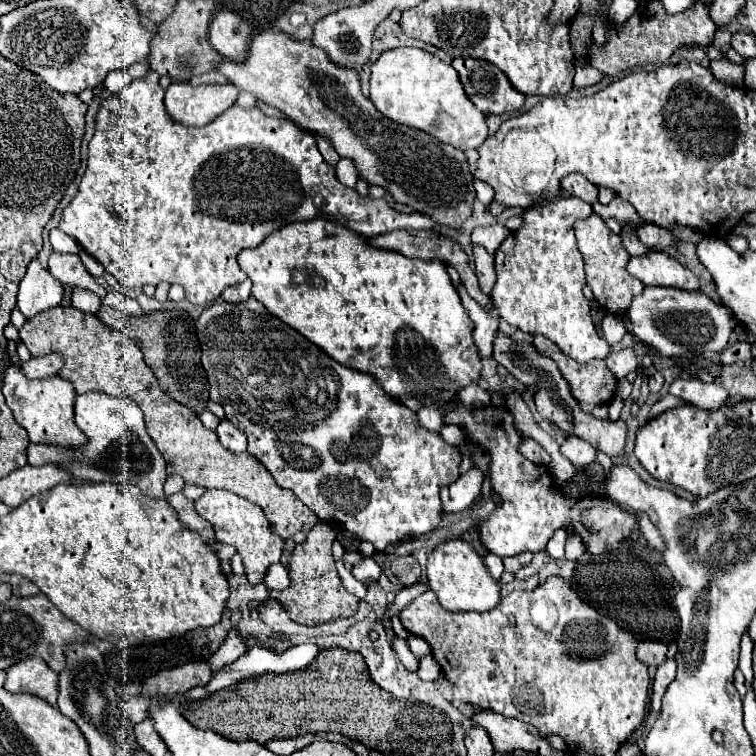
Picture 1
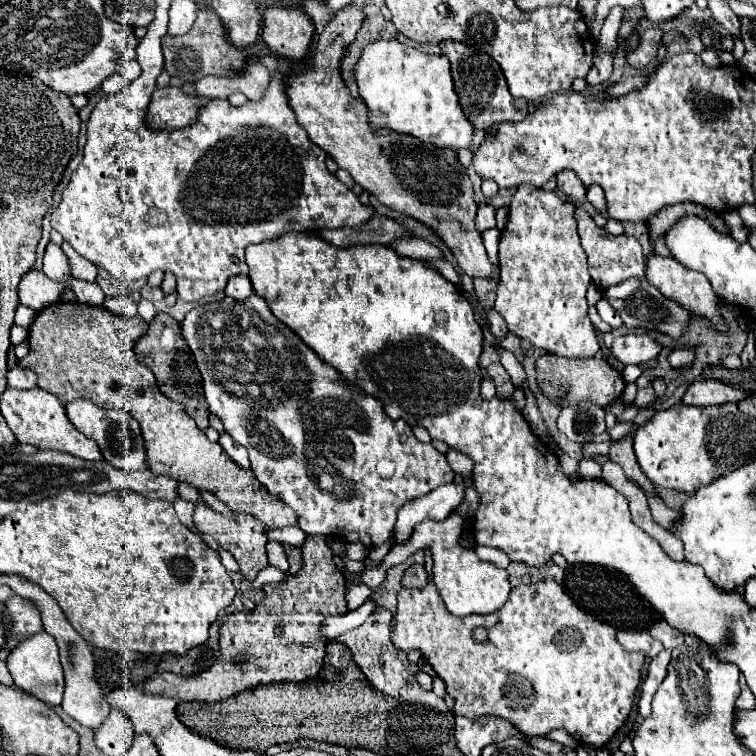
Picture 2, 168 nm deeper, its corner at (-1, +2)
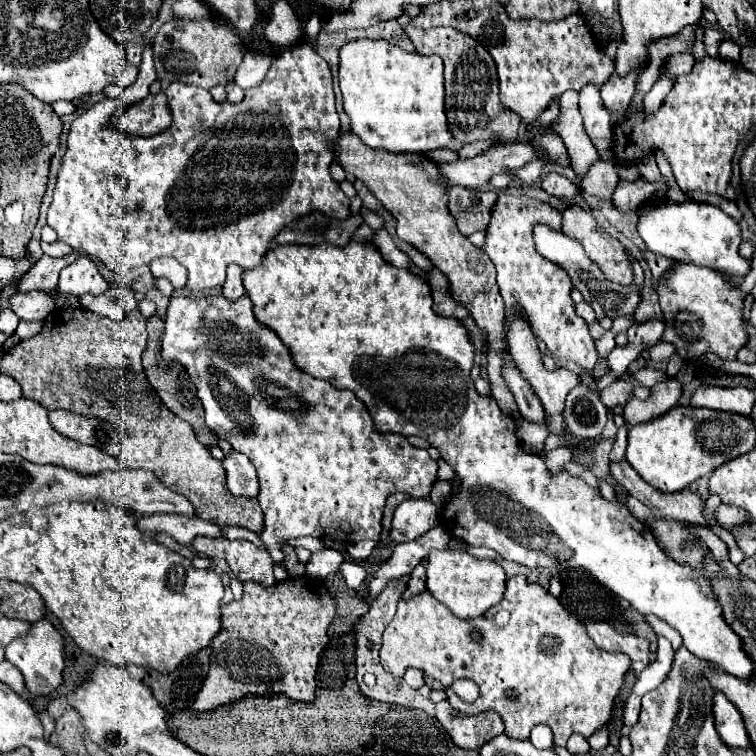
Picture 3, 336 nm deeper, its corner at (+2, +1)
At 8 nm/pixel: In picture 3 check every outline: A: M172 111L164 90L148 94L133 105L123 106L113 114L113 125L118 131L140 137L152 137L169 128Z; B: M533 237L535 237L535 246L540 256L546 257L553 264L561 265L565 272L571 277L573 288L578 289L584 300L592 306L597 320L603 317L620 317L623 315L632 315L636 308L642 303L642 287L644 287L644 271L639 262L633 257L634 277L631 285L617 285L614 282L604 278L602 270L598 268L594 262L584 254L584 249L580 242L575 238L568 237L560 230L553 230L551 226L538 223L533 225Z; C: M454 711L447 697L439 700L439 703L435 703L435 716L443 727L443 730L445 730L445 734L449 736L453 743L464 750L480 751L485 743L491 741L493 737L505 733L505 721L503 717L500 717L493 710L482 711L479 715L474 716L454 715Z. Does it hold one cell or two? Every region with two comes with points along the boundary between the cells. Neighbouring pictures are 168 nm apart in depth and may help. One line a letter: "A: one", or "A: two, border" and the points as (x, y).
A: one
B: one
C: one

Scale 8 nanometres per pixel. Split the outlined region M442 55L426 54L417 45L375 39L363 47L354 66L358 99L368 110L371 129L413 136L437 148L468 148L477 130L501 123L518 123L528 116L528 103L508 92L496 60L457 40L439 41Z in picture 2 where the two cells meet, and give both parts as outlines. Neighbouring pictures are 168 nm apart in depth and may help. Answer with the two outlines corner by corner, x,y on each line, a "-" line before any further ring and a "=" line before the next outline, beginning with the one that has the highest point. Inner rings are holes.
375,39
363,47
354,66
355,82
359,92
358,99
368,110
368,123
371,129
391,130
396,134
413,136
437,148
453,151
468,148
474,133
471,121
464,116
453,85
449,59
445,55
426,54
417,45
407,45
399,40
=
457,40
439,41
442,55
449,59
453,85
459,105
472,127
477,130
491,129
501,123
518,123
528,116
528,103
508,92
505,75
496,60
480,49

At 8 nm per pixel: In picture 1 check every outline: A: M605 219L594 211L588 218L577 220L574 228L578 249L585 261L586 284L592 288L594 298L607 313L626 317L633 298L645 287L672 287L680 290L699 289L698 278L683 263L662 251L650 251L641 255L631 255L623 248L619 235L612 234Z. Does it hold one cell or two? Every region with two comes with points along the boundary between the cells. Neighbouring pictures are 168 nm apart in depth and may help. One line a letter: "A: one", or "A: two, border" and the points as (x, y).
A: two, border (631, 255), (625, 263), (625, 269), (645, 286)

